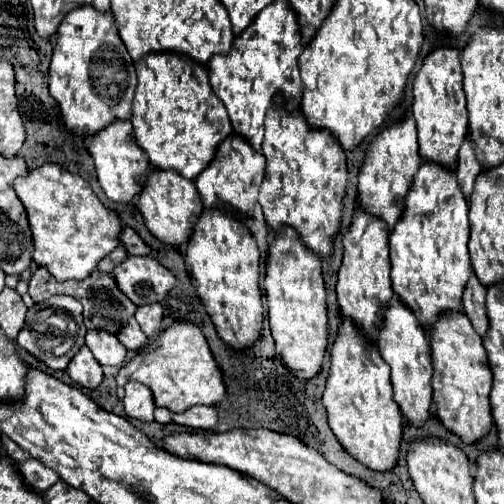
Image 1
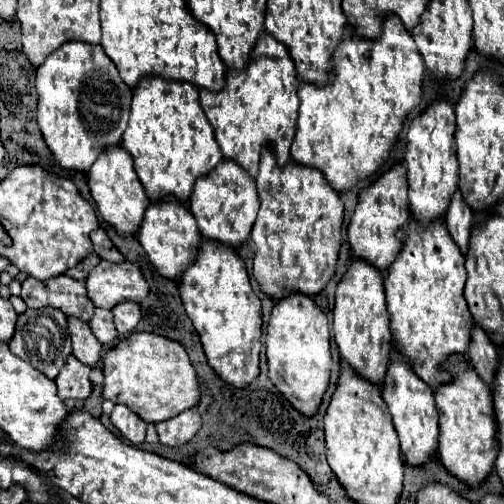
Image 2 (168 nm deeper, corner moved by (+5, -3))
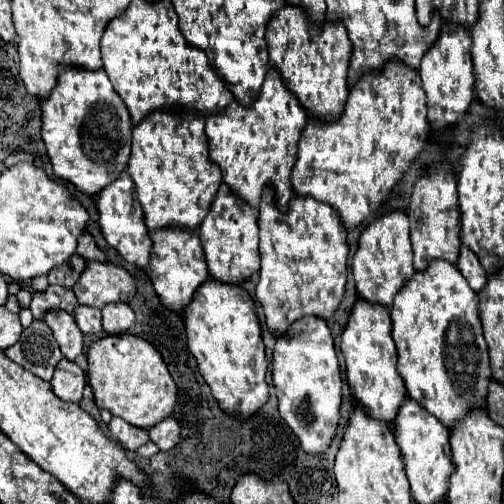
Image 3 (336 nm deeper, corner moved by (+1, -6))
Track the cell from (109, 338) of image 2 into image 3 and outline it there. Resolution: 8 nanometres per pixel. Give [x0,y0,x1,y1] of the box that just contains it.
[74,306,102,334]

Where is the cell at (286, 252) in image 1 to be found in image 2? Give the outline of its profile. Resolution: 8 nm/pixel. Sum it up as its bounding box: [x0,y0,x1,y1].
[266,291,332,415]

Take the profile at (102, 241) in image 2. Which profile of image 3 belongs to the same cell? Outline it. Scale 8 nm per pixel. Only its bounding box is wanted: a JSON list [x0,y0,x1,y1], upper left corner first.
[76,232,106,262]

